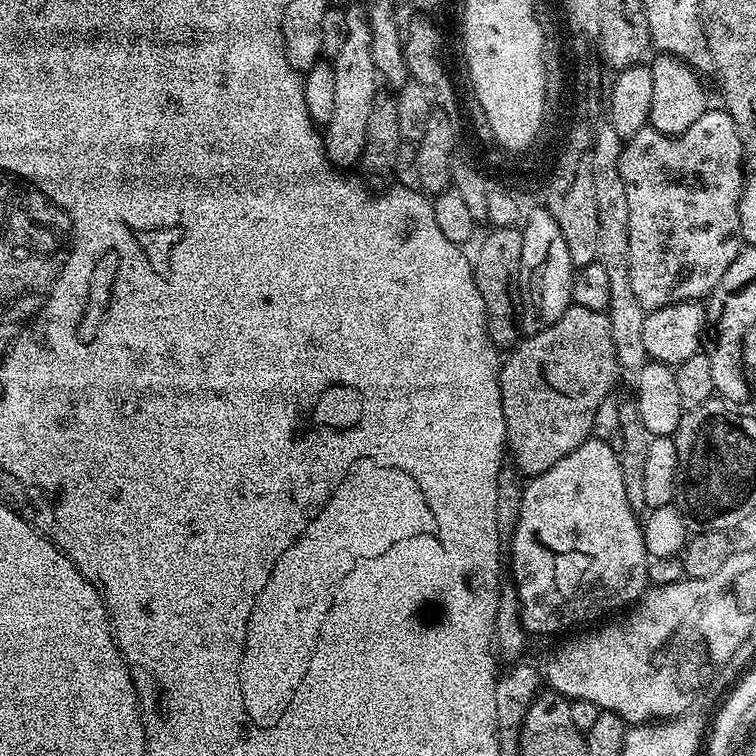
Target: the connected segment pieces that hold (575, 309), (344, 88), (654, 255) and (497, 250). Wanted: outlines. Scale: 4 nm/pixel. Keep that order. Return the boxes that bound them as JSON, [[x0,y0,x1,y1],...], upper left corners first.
[[500,304,618,478],[323,8,378,170],[620,107,746,310],[472,227,522,350]]

